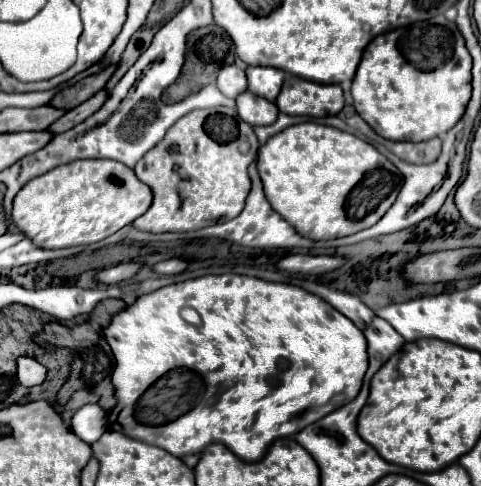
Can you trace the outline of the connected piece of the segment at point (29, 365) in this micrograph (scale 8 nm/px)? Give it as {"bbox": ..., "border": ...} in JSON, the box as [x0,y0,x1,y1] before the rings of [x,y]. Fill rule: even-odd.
{"bbox":[17,358,47,380],"border":[[[19,358],[17,360],[17,374],[19,376],[37,376],[37,380],[43,380],[47,370],[33,358]]]}

